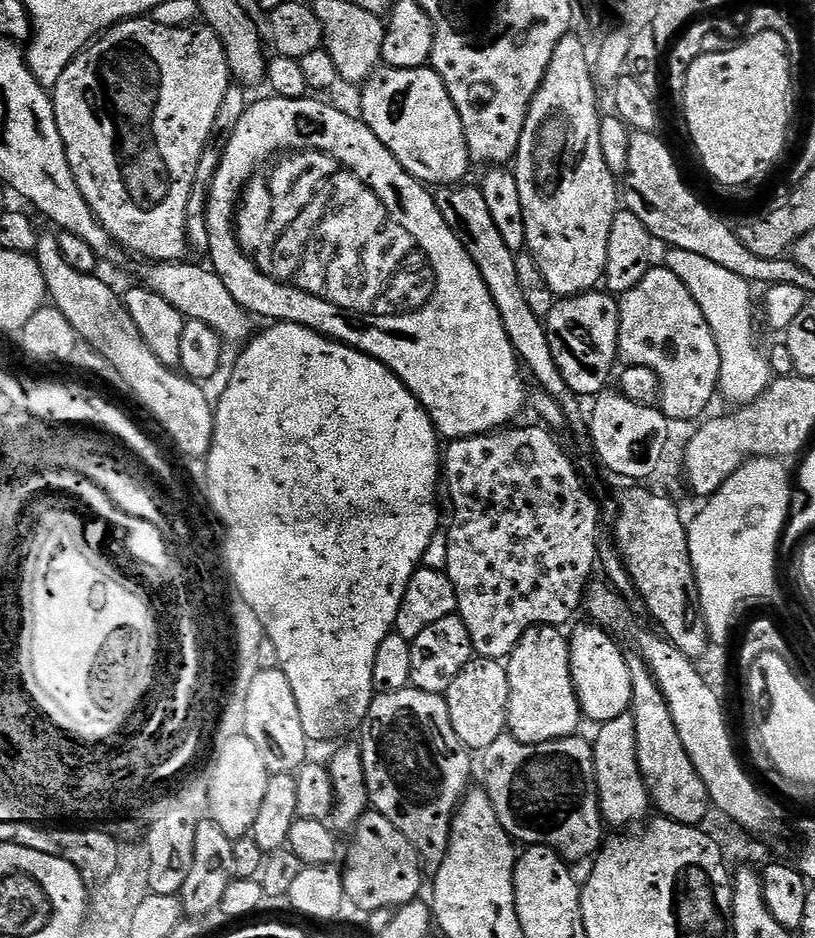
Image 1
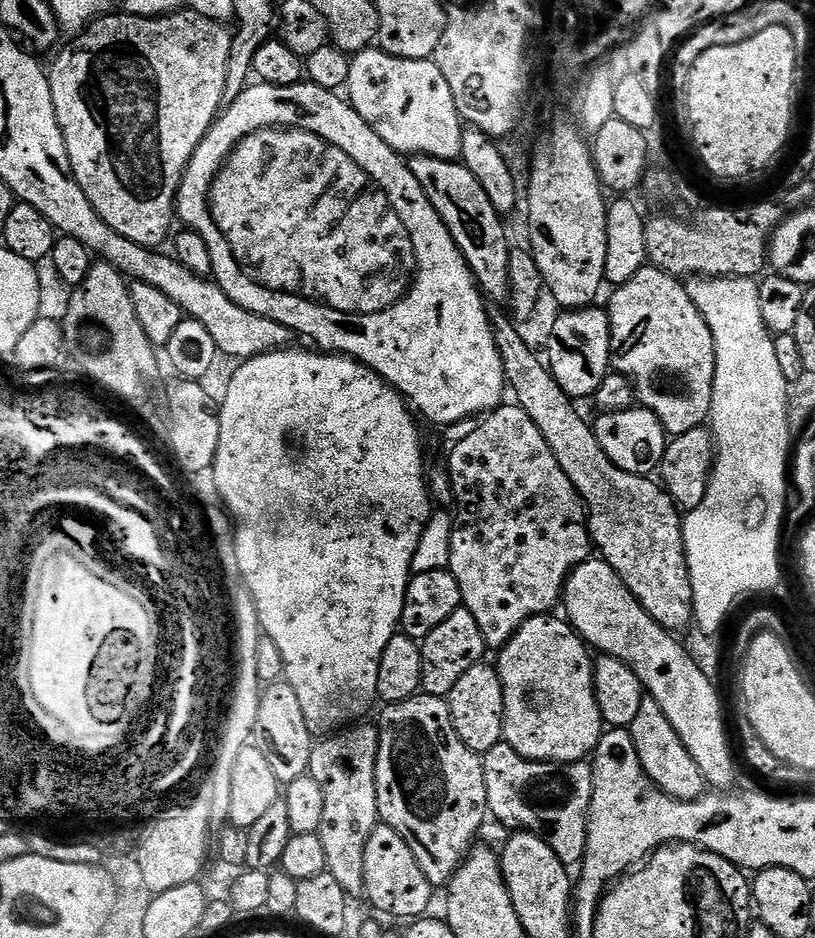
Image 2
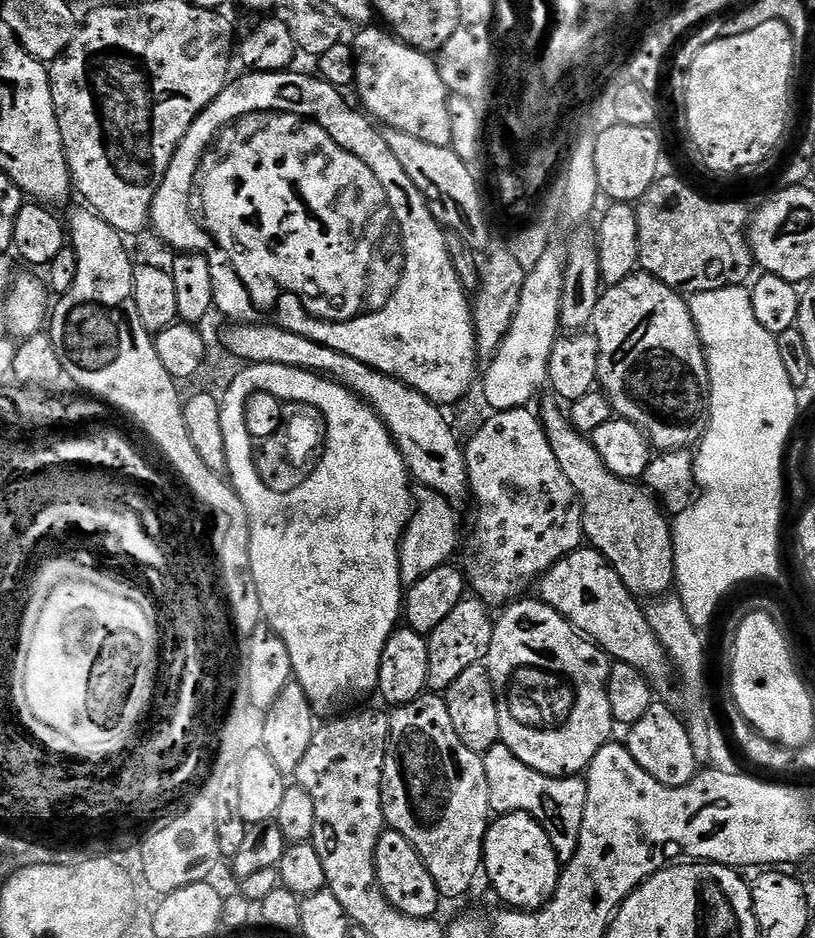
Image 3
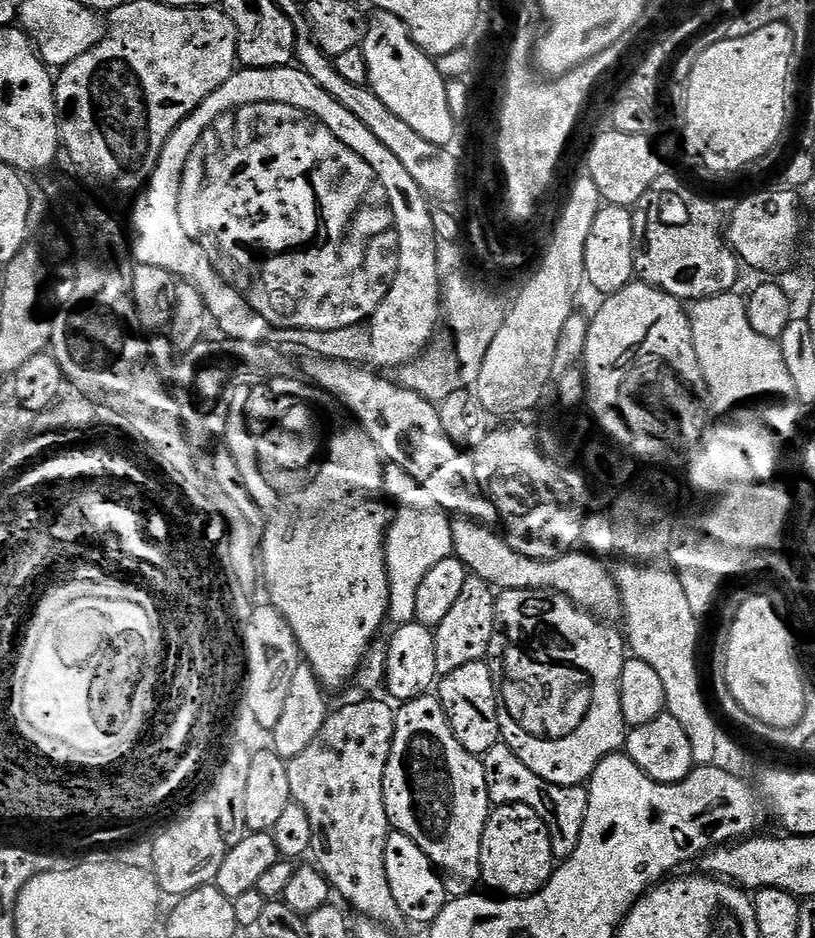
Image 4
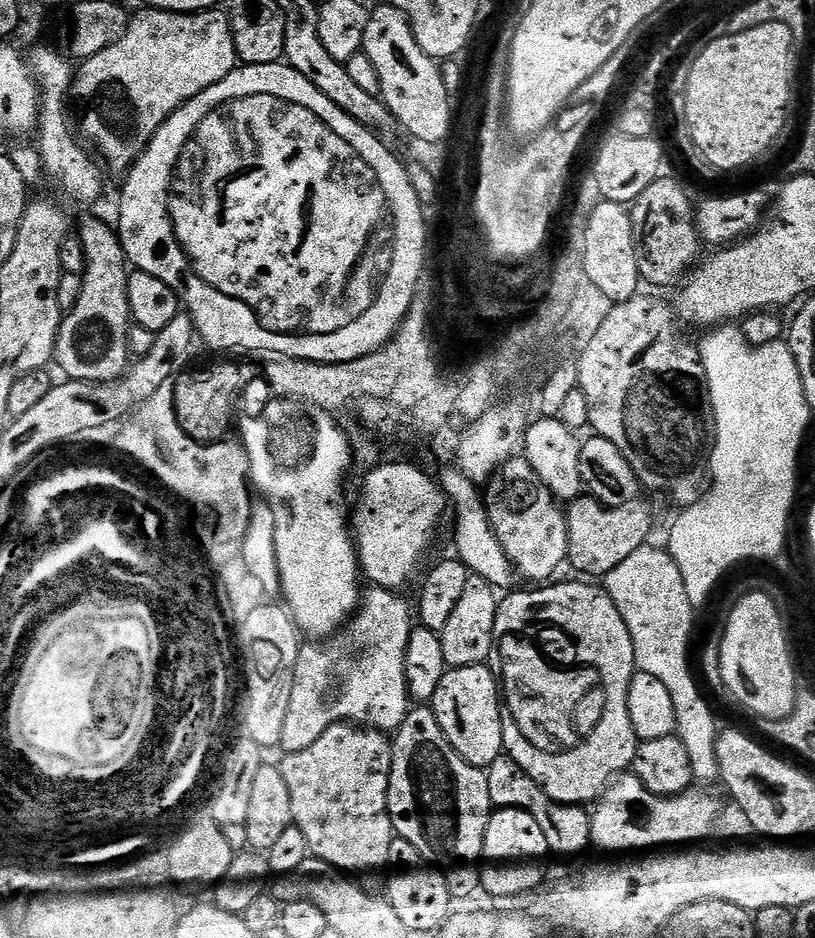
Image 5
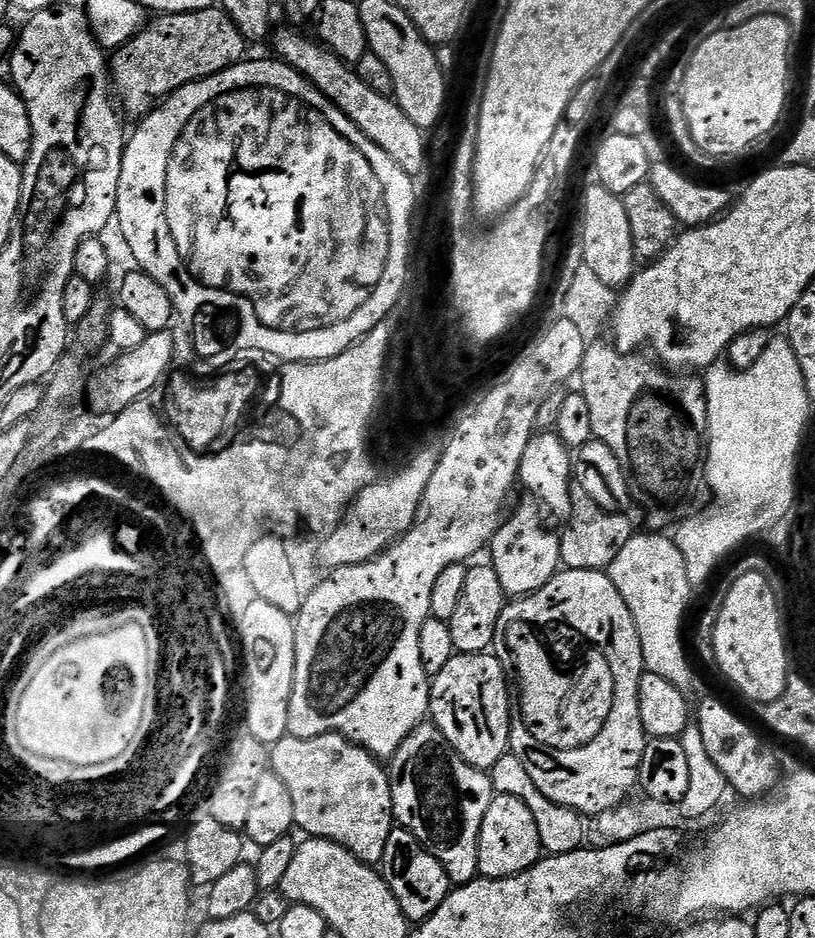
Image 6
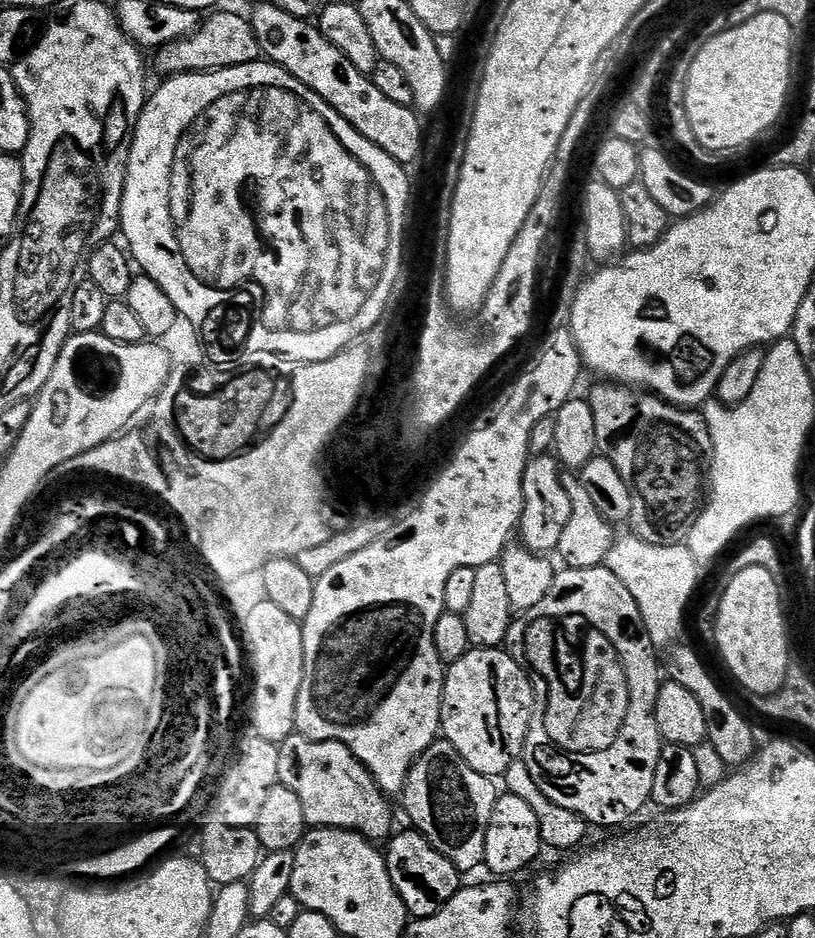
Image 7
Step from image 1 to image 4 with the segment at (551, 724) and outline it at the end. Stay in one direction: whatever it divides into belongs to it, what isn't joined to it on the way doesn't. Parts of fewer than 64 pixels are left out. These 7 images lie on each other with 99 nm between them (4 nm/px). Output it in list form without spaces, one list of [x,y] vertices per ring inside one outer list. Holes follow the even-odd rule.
[[[506,589],[501,591],[496,596],[496,625],[494,626],[494,634],[492,635],[492,641],[490,642],[490,650],[487,654],[487,659],[490,661],[490,667],[492,669],[492,677],[496,679],[496,695],[498,697],[498,703],[500,705],[500,740],[510,750],[514,750],[514,754],[520,761],[522,761],[527,768],[534,770],[534,774],[538,774],[538,778],[542,778],[546,782],[551,784],[557,784],[563,788],[575,788],[583,785],[593,774],[594,770],[601,764],[607,756],[619,753],[624,747],[626,739],[626,725],[624,723],[624,715],[622,714],[622,702],[620,701],[620,679],[622,678],[622,666],[626,659],[626,640],[623,635],[620,636],[612,629],[607,623],[601,622],[596,619],[590,612],[584,612],[577,606],[574,601],[569,600],[567,596],[561,596],[558,592],[540,591],[538,589],[520,589],[510,590]],[[570,670],[586,670],[588,674],[578,674],[578,680],[572,682],[574,690],[578,690],[578,700],[586,700],[588,704],[588,698],[592,698],[592,712],[588,716],[588,720],[584,722],[584,726],[580,728],[580,734],[578,736],[572,736],[564,742],[564,754],[562,756],[554,756],[554,740],[552,738],[534,738],[530,732],[534,730],[534,722],[538,724],[540,722],[540,716],[544,714],[552,714],[552,704],[556,704],[556,692],[566,692],[566,680],[572,680],[570,678]]]

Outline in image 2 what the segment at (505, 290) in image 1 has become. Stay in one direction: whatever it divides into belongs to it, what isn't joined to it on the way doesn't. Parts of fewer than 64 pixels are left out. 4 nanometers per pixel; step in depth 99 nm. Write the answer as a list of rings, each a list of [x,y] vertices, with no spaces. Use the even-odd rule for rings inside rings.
[[[416,156],[409,161],[409,171],[422,189],[425,201],[438,213],[451,243],[464,256],[465,265],[472,271],[481,295],[487,301],[503,305],[509,301],[509,258],[511,248],[506,242],[503,217],[494,210],[480,182],[460,162]]]

